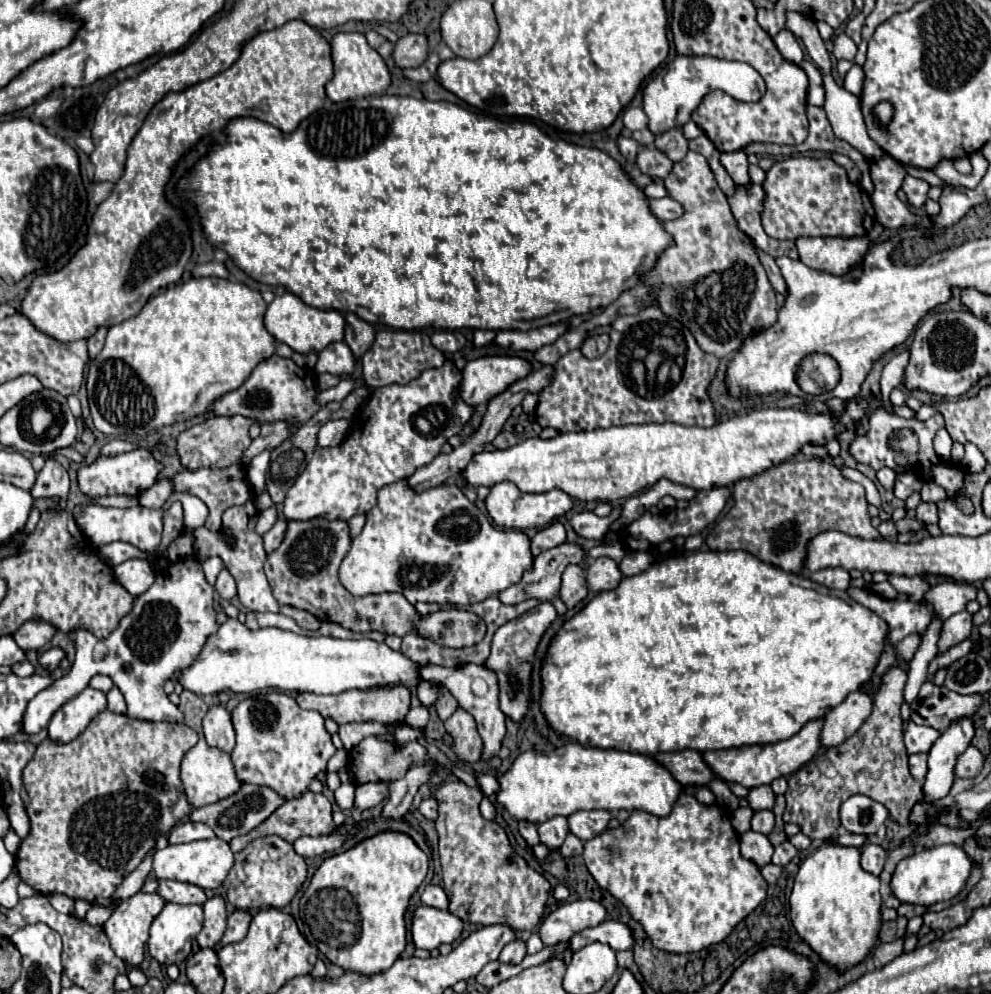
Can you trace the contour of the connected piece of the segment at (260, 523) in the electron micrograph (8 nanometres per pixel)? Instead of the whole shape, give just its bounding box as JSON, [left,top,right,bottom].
[255,506,278,535]

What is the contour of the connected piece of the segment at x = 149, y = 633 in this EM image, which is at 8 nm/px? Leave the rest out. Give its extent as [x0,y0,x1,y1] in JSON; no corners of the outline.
[23,558,215,734]

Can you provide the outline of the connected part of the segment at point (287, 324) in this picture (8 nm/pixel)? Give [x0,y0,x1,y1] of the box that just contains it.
[265,292,345,354]

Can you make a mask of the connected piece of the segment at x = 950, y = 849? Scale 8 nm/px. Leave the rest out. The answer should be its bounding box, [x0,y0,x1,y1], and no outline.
[891,844,973,906]

